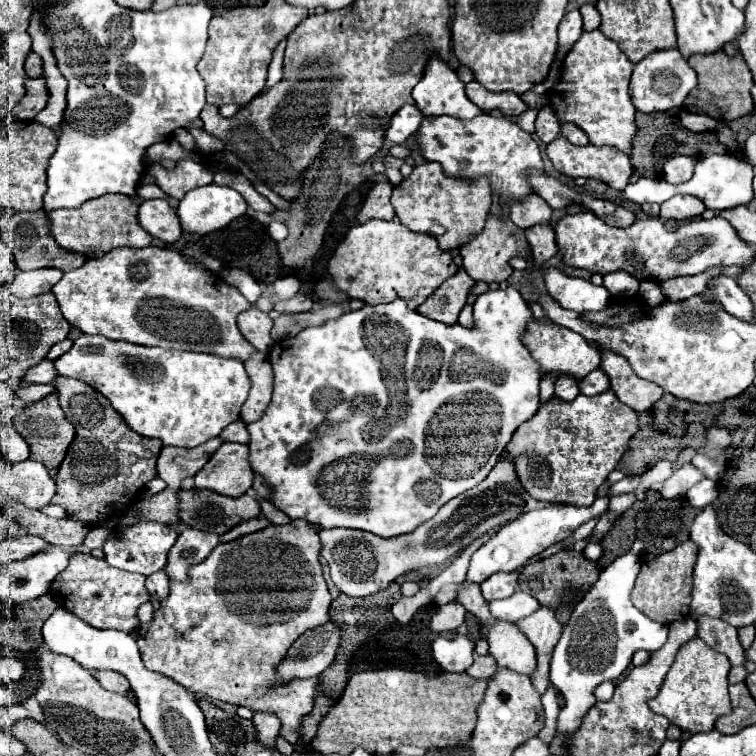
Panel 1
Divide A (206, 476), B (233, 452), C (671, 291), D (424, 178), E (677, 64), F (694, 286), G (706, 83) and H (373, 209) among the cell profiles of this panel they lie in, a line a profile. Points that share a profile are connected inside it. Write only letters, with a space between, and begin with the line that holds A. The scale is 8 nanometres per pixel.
A B
C F
D
E
G
H

